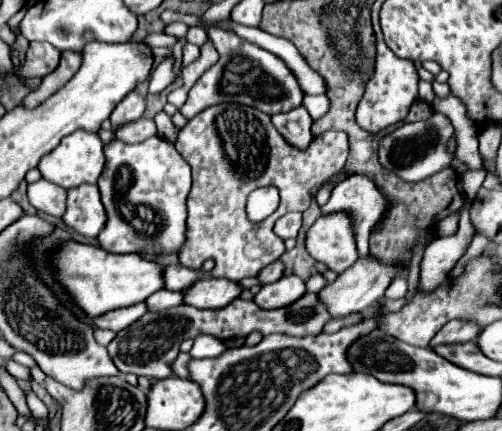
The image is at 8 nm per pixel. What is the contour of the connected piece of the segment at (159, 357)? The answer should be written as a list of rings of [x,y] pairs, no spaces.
[[[307,292],[299,300],[295,300],[289,306],[277,308],[277,310],[265,310],[259,308],[253,300],[233,300],[225,308],[215,308],[215,310],[199,310],[193,306],[177,306],[169,308],[165,312],[147,312],[141,316],[141,320],[133,322],[129,328],[121,330],[115,340],[107,346],[109,356],[117,370],[121,374],[137,374],[137,376],[147,376],[153,380],[169,378],[173,372],[169,364],[177,358],[179,354],[179,344],[185,338],[195,338],[197,334],[213,334],[221,340],[233,338],[233,336],[247,336],[253,330],[259,330],[261,334],[291,334],[291,336],[311,336],[311,334],[321,334],[325,324],[331,320],[329,310],[325,304],[321,304],[319,294]]]

